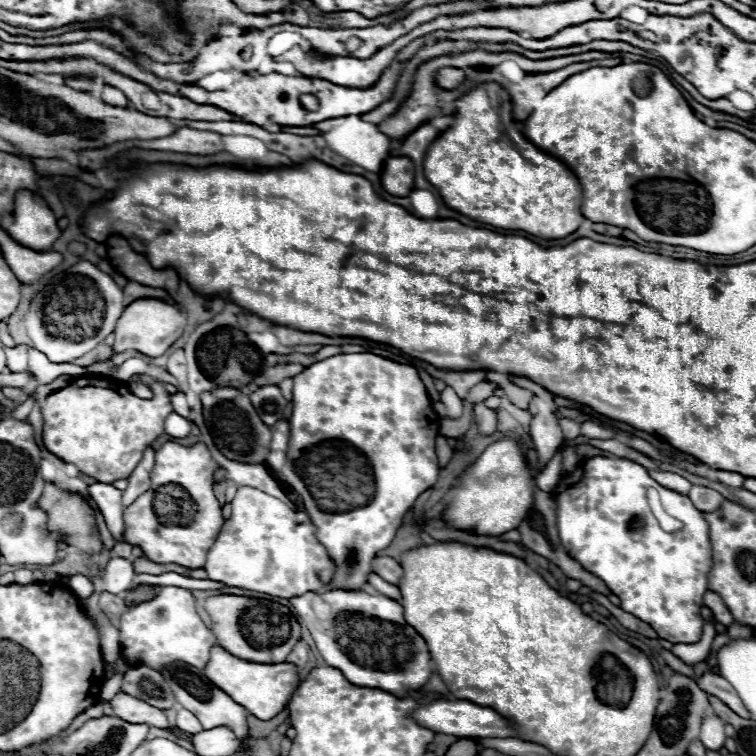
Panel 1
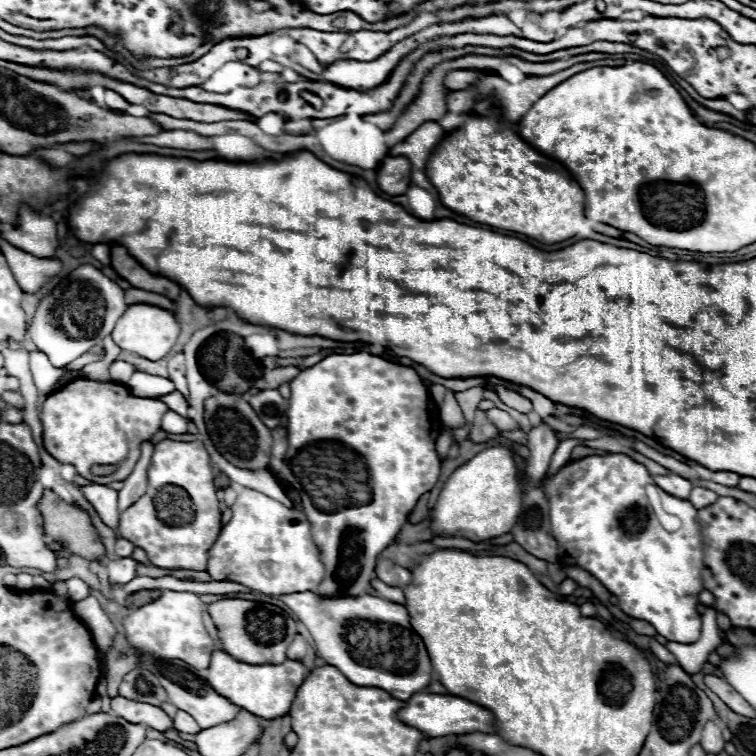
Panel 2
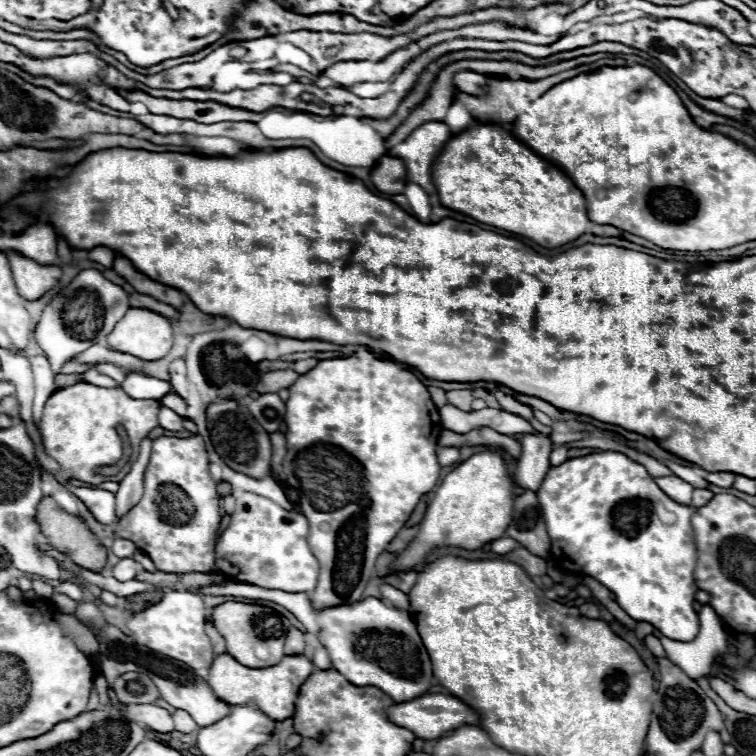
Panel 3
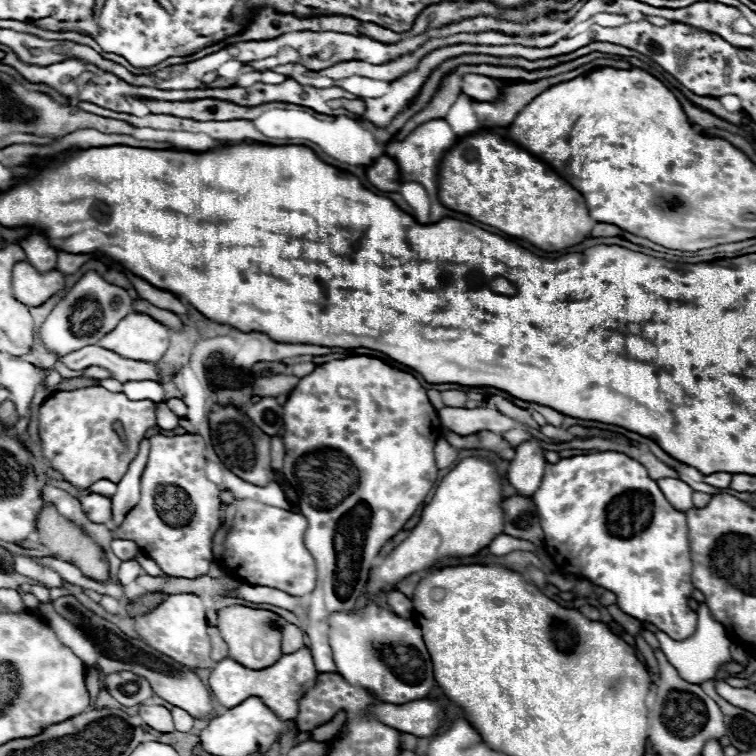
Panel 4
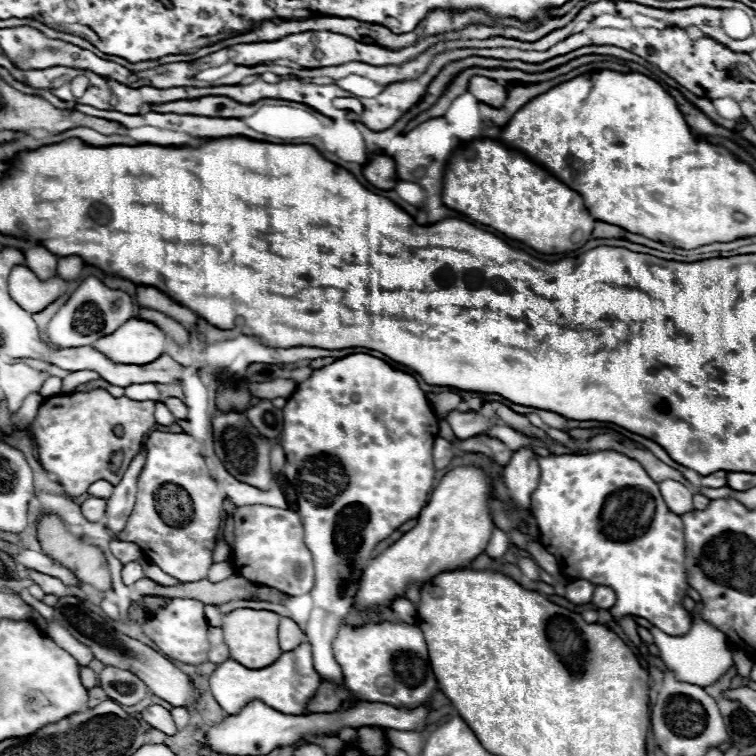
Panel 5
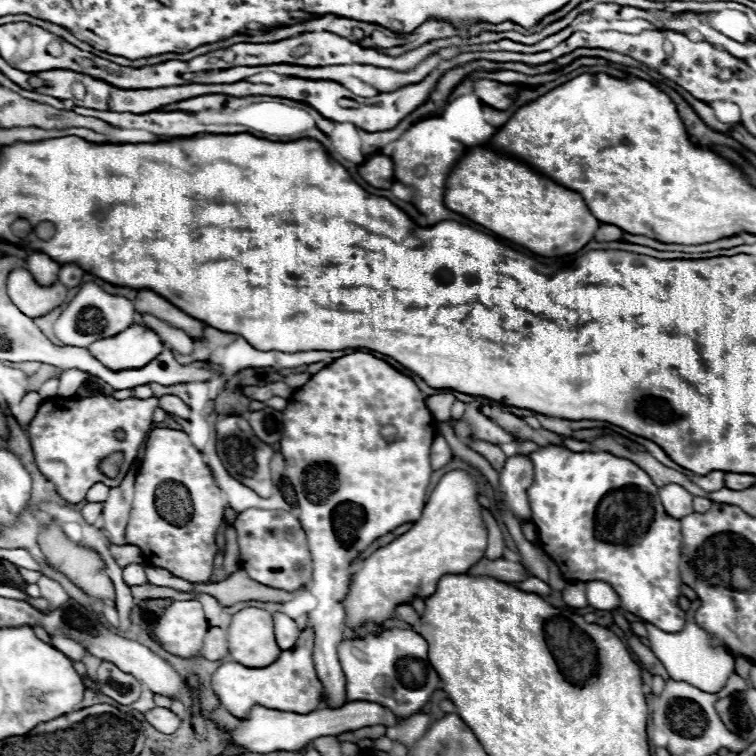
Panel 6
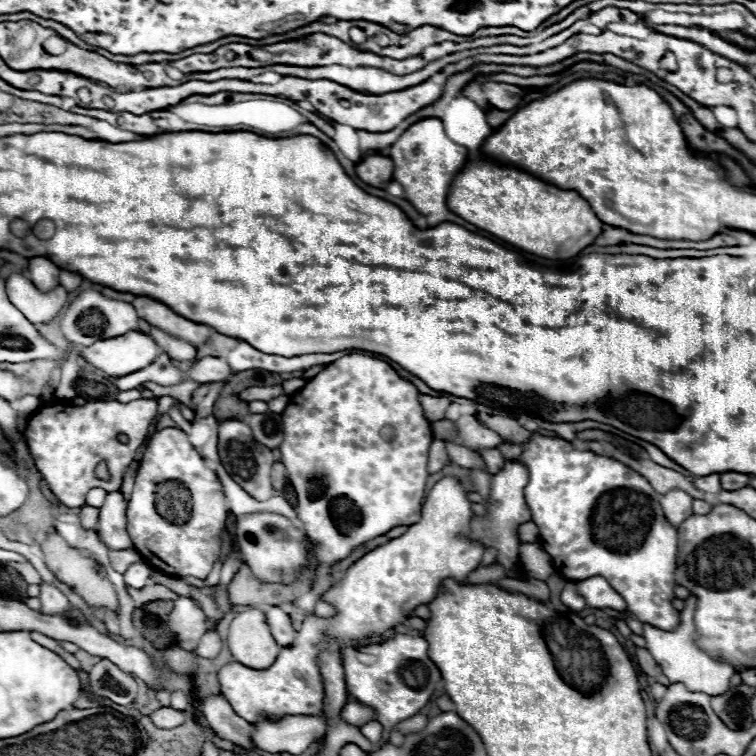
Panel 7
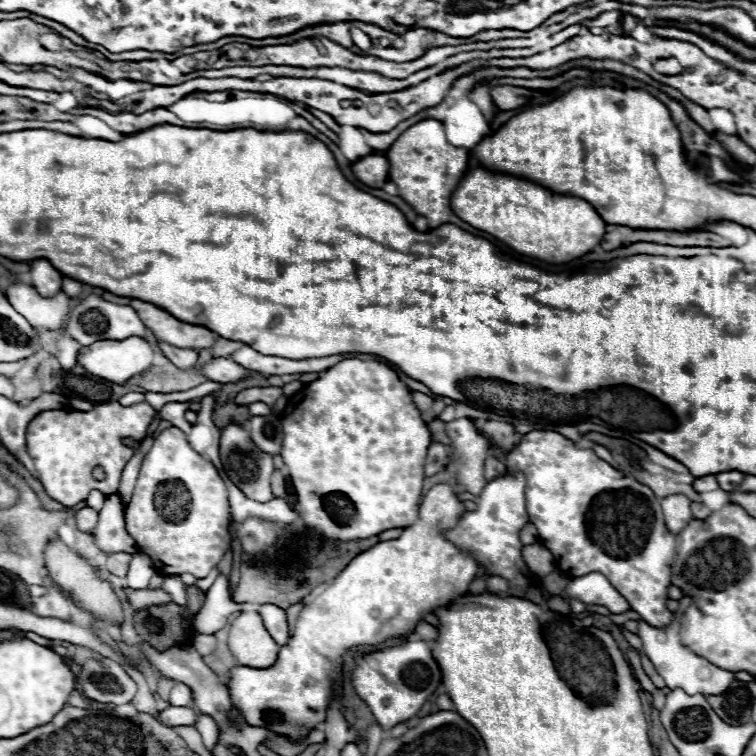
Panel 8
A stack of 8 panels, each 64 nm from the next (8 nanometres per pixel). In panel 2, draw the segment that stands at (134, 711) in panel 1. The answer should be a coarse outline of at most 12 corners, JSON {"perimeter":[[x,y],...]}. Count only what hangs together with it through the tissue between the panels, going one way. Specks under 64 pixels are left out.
{"perimeter":[[112,698],[112,710],[132,724],[158,732],[172,728],[170,716],[152,704]]}

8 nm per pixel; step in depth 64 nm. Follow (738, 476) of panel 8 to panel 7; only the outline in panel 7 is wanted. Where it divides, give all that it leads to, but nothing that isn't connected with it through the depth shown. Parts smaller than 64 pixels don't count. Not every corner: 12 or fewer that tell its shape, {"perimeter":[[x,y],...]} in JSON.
{"perimeter":[[720,474],[722,490],[740,490],[748,484],[748,474]]}

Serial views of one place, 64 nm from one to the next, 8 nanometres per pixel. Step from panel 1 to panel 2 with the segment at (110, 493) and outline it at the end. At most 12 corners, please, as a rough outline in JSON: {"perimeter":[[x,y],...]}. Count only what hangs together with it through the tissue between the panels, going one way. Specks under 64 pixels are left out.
{"perimeter":[[104,484],[82,486],[102,522],[118,526],[118,492]]}

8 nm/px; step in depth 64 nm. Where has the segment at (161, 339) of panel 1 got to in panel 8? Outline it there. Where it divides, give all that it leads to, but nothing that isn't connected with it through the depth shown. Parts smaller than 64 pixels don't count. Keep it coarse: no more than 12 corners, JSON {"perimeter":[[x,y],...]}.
{"perimeter":[[142,338],[98,340],[78,350],[88,374],[124,384],[152,366]]}

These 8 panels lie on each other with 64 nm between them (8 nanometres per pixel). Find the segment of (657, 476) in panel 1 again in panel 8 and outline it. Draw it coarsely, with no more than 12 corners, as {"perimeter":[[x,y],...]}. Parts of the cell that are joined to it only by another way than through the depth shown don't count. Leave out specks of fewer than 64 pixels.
{"perimeter":[[682,494],[660,502],[668,530],[680,534],[692,520],[692,502]]}

